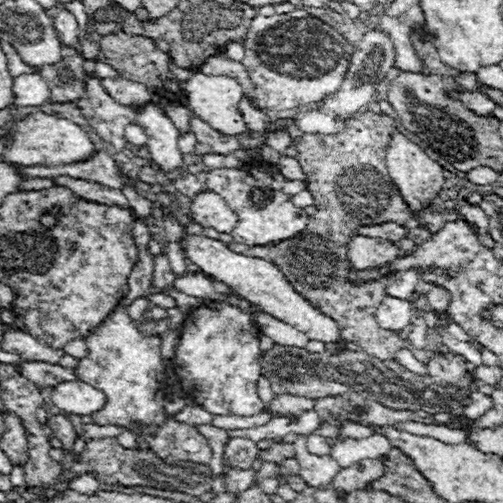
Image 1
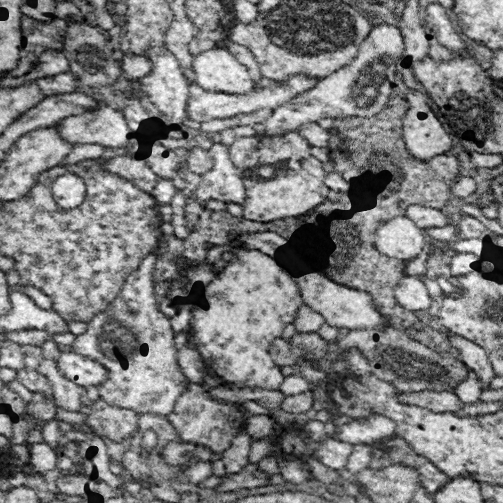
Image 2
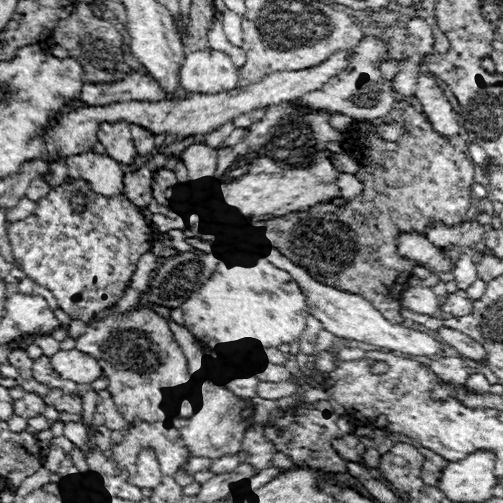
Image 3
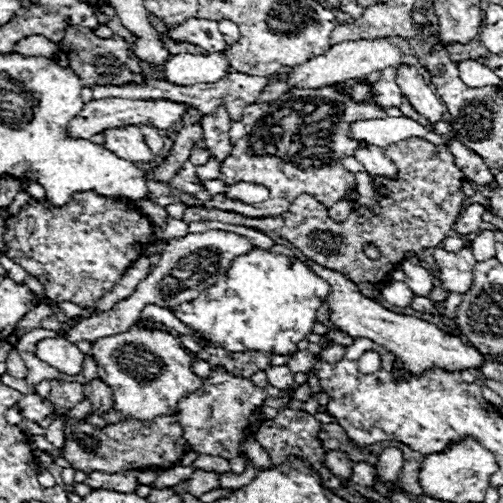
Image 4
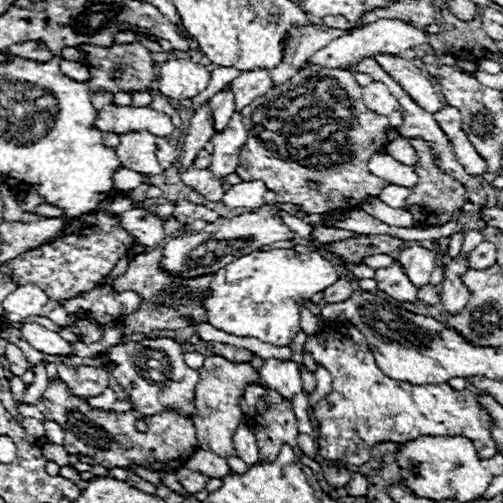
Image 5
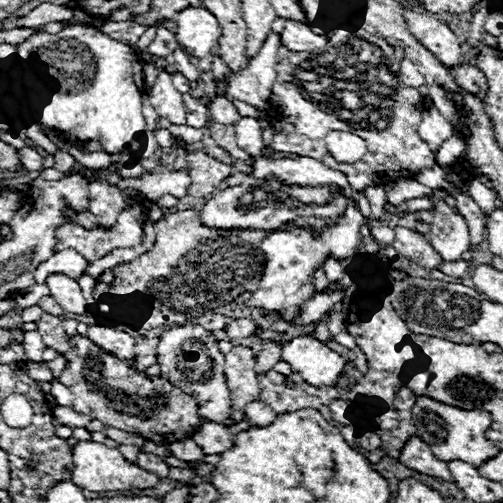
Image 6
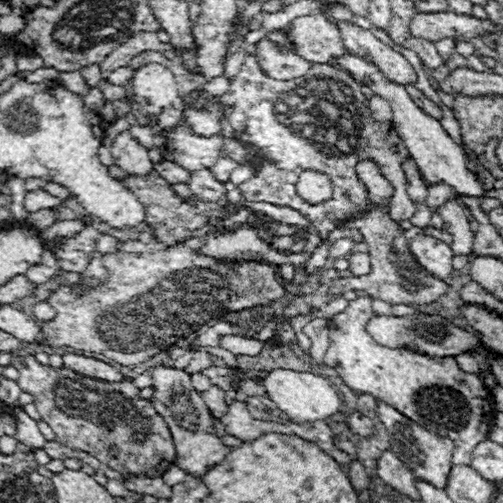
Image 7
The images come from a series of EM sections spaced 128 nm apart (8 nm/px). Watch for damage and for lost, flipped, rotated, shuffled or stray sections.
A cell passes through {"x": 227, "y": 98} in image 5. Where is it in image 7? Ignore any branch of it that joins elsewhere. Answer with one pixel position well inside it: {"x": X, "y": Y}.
{"x": 212, "y": 28}

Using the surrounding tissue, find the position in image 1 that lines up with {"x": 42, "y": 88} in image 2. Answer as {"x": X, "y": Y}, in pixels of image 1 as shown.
{"x": 22, "y": 112}

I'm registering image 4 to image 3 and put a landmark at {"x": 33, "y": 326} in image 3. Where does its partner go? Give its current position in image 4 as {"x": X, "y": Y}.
{"x": 27, "y": 319}

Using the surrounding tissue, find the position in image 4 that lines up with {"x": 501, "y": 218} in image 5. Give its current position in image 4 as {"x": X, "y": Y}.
{"x": 500, "y": 219}

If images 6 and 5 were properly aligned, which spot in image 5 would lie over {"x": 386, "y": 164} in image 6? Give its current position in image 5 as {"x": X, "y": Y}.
{"x": 356, "y": 197}

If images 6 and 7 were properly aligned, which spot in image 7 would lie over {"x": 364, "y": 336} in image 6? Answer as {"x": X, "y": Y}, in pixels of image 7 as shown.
{"x": 336, "y": 363}

